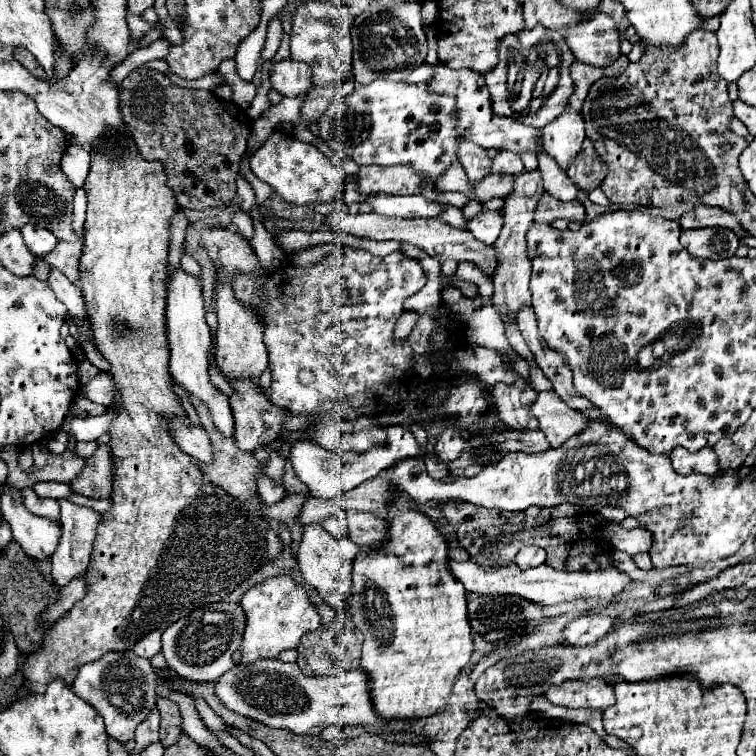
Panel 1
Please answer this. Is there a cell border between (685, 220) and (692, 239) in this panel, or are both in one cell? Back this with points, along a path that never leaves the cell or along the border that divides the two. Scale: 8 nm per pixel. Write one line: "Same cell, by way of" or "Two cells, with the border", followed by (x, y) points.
Two cells, with the border (680, 231), (690, 229), (706, 229), (706, 227), (720, 226), (734, 230), (735, 234), (738, 234), (738, 237), (740, 238)

